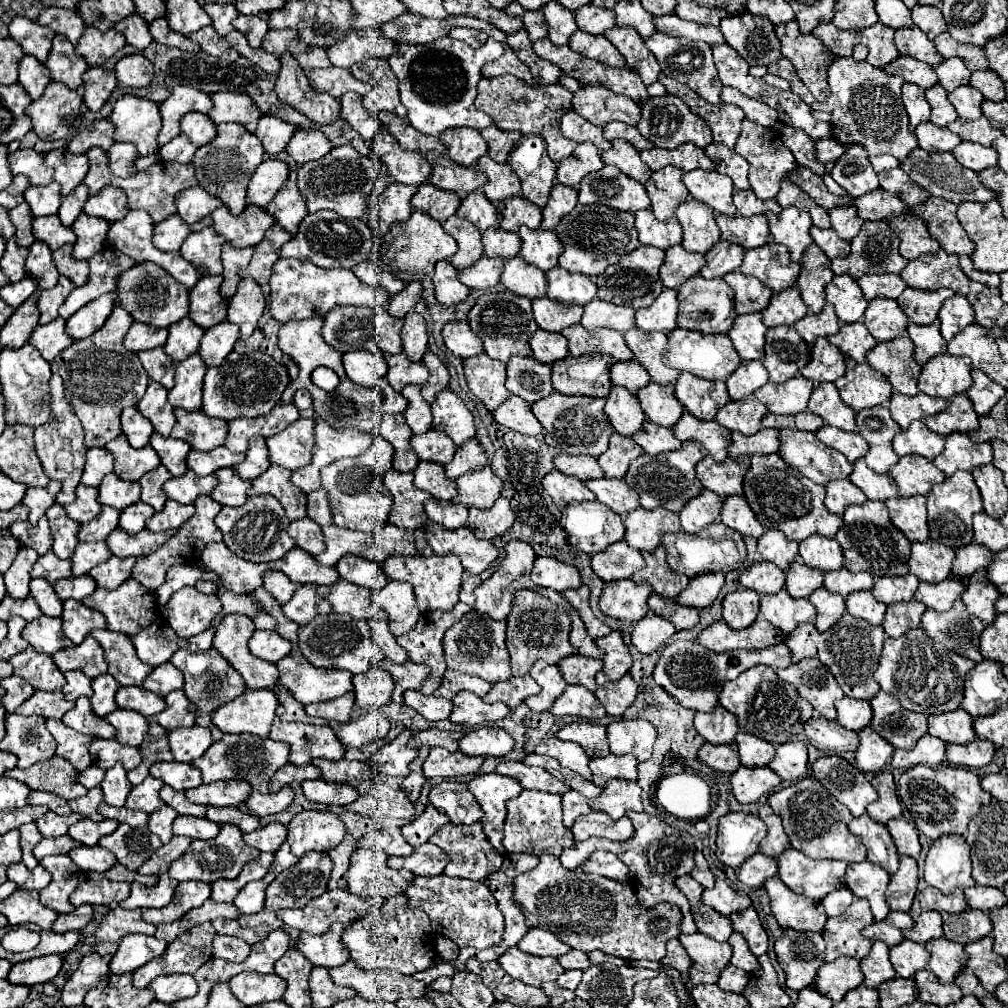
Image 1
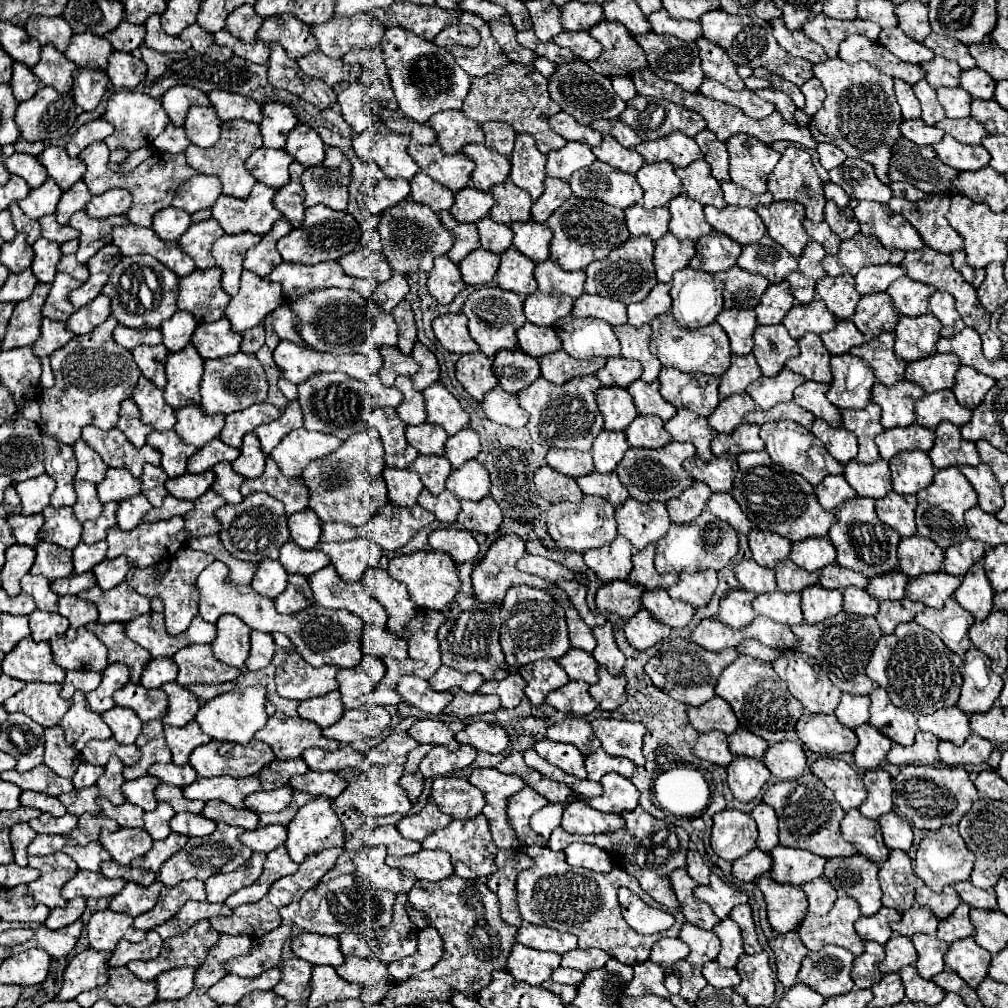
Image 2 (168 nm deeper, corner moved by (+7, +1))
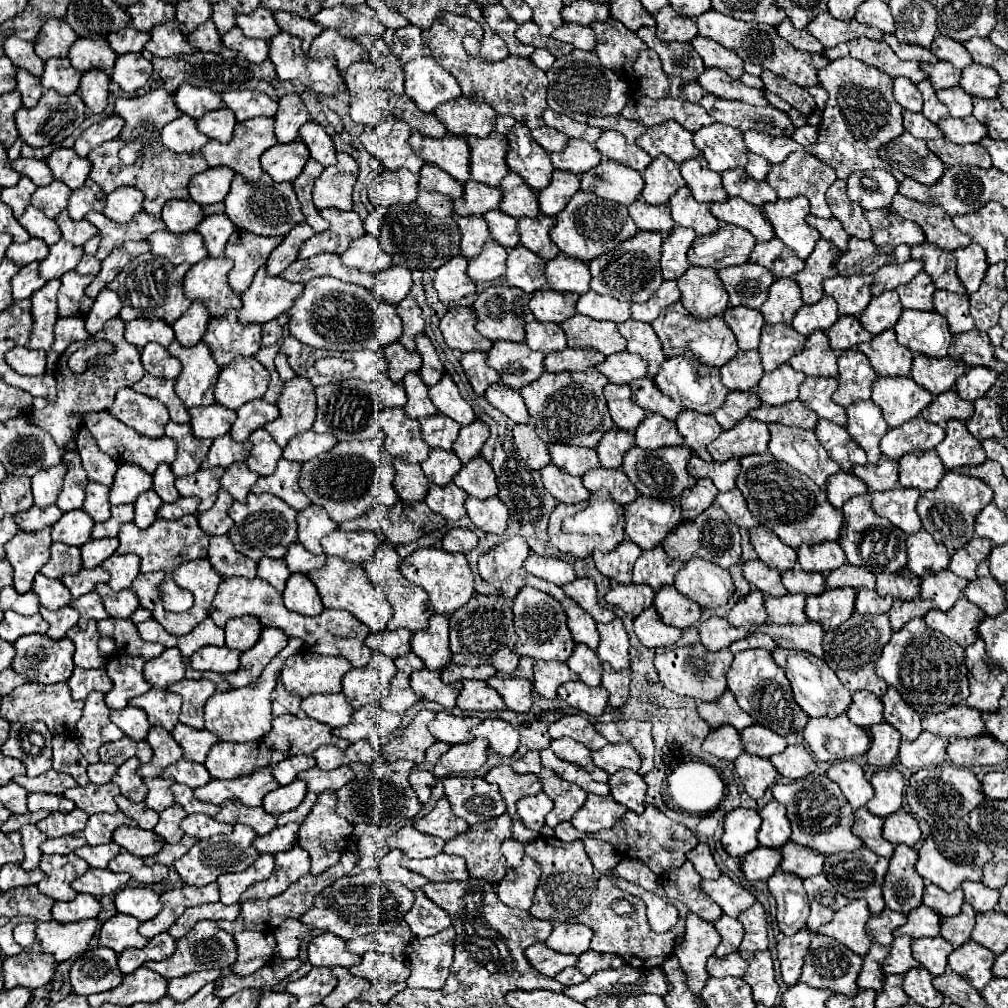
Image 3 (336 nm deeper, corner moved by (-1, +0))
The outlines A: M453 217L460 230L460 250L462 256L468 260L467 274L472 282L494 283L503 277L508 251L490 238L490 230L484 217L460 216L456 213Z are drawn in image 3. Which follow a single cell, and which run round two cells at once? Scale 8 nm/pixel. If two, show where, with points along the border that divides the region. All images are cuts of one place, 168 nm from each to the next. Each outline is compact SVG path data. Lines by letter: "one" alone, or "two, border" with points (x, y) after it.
A: two, border (489, 237), (481, 246), (481, 251), (468, 260)

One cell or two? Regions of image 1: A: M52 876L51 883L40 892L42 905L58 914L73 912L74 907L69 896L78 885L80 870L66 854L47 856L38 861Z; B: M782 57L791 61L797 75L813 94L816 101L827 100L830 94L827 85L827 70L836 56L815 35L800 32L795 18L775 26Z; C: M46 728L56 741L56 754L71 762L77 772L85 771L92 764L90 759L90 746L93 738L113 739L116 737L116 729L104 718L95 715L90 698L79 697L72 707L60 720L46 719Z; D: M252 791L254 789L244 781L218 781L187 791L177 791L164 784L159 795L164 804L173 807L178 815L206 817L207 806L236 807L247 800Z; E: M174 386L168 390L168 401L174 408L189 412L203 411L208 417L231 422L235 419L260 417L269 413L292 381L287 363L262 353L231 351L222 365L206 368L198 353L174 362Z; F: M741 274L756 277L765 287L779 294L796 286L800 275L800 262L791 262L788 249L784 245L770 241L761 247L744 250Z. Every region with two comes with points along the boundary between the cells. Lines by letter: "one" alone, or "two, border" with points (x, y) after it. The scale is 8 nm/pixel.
A: one
B: one
C: two, border (59, 720), (74, 730), (93, 737)
D: two, border (184, 791), (184, 794), (192, 802), (202, 803), (206, 806)
E: two, border (206, 368), (201, 389), (200, 410)
F: one

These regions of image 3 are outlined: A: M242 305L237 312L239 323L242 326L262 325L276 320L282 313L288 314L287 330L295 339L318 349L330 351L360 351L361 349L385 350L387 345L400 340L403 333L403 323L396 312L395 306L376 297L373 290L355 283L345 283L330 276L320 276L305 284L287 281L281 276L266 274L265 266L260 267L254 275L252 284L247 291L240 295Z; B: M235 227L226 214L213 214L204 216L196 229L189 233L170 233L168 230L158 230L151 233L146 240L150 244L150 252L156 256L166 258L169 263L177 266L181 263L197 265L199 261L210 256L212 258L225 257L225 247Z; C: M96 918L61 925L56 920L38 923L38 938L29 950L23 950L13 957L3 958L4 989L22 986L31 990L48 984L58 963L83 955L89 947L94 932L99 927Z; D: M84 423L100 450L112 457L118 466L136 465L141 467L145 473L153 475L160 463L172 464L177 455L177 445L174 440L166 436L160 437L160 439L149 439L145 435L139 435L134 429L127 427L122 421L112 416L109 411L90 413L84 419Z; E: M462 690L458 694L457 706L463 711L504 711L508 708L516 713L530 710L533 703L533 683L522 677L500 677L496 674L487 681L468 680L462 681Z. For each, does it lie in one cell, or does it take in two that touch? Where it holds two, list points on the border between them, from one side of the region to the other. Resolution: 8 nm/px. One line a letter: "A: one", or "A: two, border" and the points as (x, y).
A: two, border (304, 284), (301, 293), (287, 309), (287, 312)
B: two, border (194, 230), (202, 238), (208, 255)
C: two, border (29, 950), (48, 952), (57, 963)
D: one
E: two, border (486, 681), (501, 697), (506, 708)

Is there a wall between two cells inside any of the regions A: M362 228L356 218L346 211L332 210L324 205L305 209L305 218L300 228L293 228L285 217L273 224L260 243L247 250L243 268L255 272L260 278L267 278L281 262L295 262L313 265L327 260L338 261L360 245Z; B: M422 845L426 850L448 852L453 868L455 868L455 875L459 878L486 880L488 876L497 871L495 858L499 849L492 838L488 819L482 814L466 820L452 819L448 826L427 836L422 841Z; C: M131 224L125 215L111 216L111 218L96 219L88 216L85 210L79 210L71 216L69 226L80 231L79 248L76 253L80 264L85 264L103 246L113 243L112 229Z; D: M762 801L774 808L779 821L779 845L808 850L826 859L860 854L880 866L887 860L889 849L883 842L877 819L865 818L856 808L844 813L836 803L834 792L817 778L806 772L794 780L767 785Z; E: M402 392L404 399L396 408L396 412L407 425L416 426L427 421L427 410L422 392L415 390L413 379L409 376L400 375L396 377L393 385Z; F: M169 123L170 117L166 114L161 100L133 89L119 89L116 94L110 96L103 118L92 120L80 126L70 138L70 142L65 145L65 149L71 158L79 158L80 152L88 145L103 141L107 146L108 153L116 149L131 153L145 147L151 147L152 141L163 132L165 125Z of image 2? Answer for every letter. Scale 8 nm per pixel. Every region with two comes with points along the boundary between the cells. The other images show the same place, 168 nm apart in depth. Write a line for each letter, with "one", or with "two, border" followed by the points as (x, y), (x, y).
A: two, border (293, 229), (276, 244), (277, 252), (283, 260)
B: one
C: one
D: two, border (845, 813), (840, 821), (839, 829), (841, 835), (853, 845), (857, 852)
E: one
F: two, border (103, 118), (113, 128), (113, 131), (103, 141)

